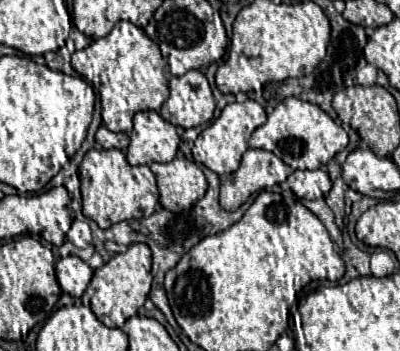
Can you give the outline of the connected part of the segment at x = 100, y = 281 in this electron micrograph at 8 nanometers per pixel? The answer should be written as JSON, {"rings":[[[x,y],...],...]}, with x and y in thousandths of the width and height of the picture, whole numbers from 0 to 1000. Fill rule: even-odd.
{"rings":[[[358,692],[323,698],[313,721],[283,726],[253,766],[233,778],[233,795],[218,818],[218,840],[228,846],[228,880],[238,903],[263,926],[263,932],[308,932],[313,915],[333,897],[348,892],[358,875],[373,823],[378,823],[378,715]]]}

